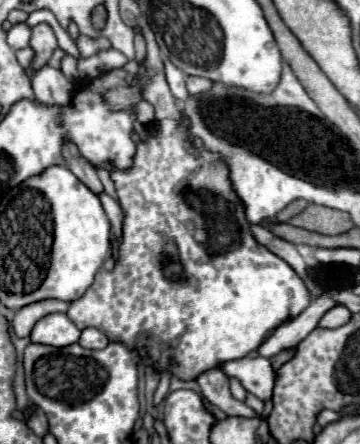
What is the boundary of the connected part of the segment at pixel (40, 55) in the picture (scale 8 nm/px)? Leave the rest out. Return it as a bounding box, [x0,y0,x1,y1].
[30,22,58,68]

